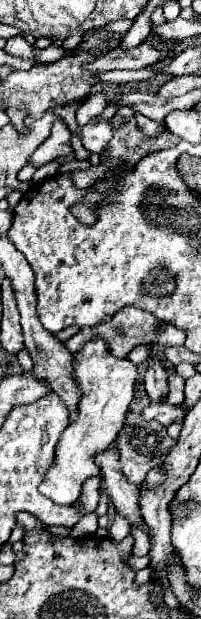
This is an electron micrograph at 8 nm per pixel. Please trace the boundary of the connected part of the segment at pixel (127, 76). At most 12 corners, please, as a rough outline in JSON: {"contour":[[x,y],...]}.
{"contour":[[110,71],[102,73],[100,81],[128,83],[154,77],[154,71]]}

